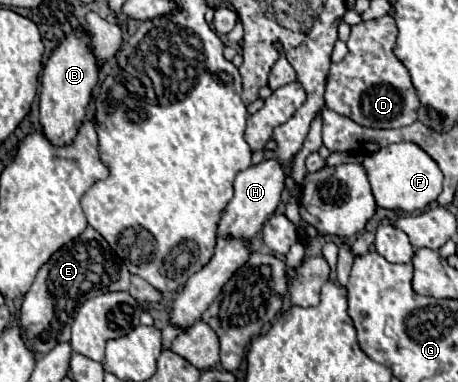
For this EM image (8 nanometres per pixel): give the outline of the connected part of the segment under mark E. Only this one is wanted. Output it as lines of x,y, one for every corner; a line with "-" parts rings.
90,226
72,242
64,244
50,260
38,270
34,284
24,296
18,324
22,328
22,340
30,346
34,354
46,354
62,342
70,342
70,328
74,320
74,306
84,304
86,300
106,294
128,290
130,272
124,262
114,254
114,250
92,230

